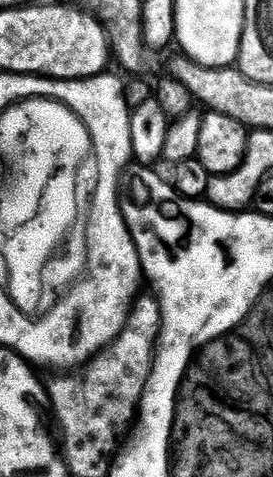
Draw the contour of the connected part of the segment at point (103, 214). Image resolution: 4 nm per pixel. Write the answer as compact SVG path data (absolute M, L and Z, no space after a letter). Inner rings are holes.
M110 76L88 77L85 81L58 81L62 93L54 95L68 101L76 111L80 111L80 115L92 127L96 147L98 147L98 157L102 157L100 159L102 179L100 179L92 229L122 229L126 226L126 217L122 214L120 200L120 182L132 161L132 135L130 134L132 109L129 104L126 106L126 93L122 90L121 79Z

